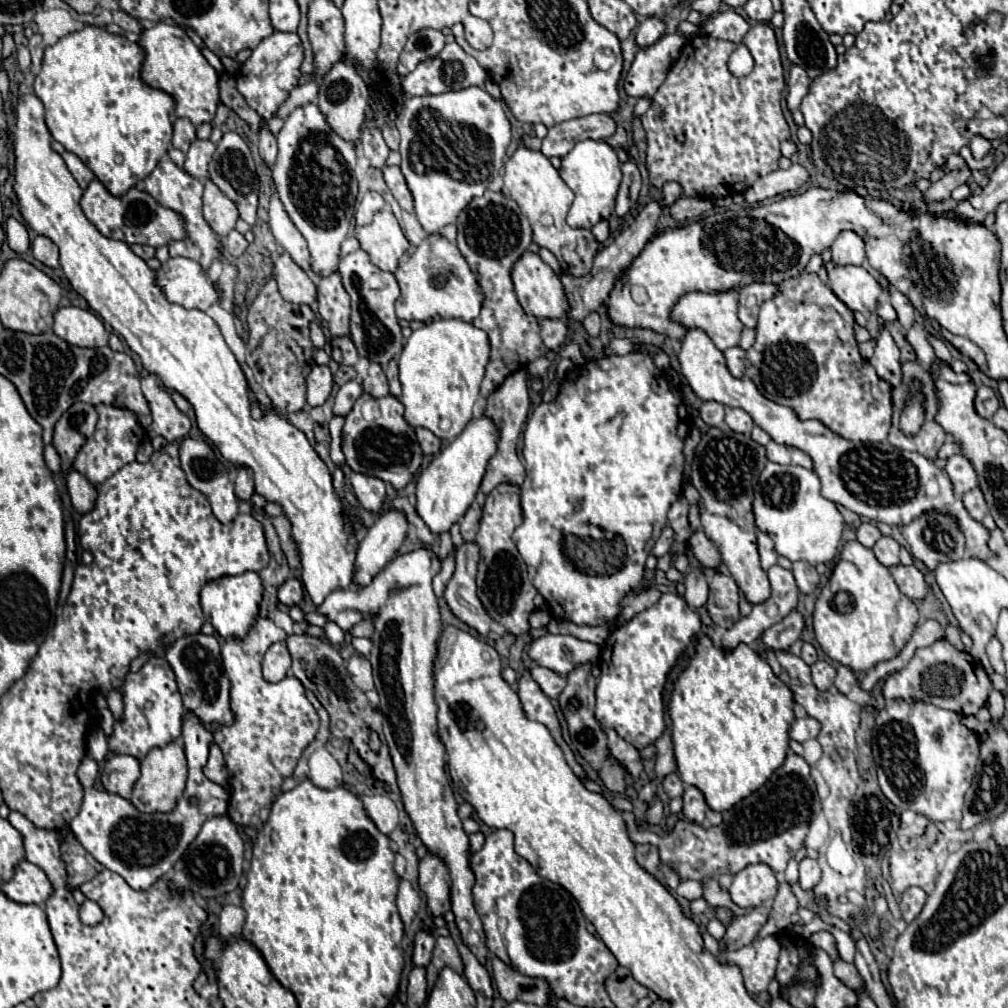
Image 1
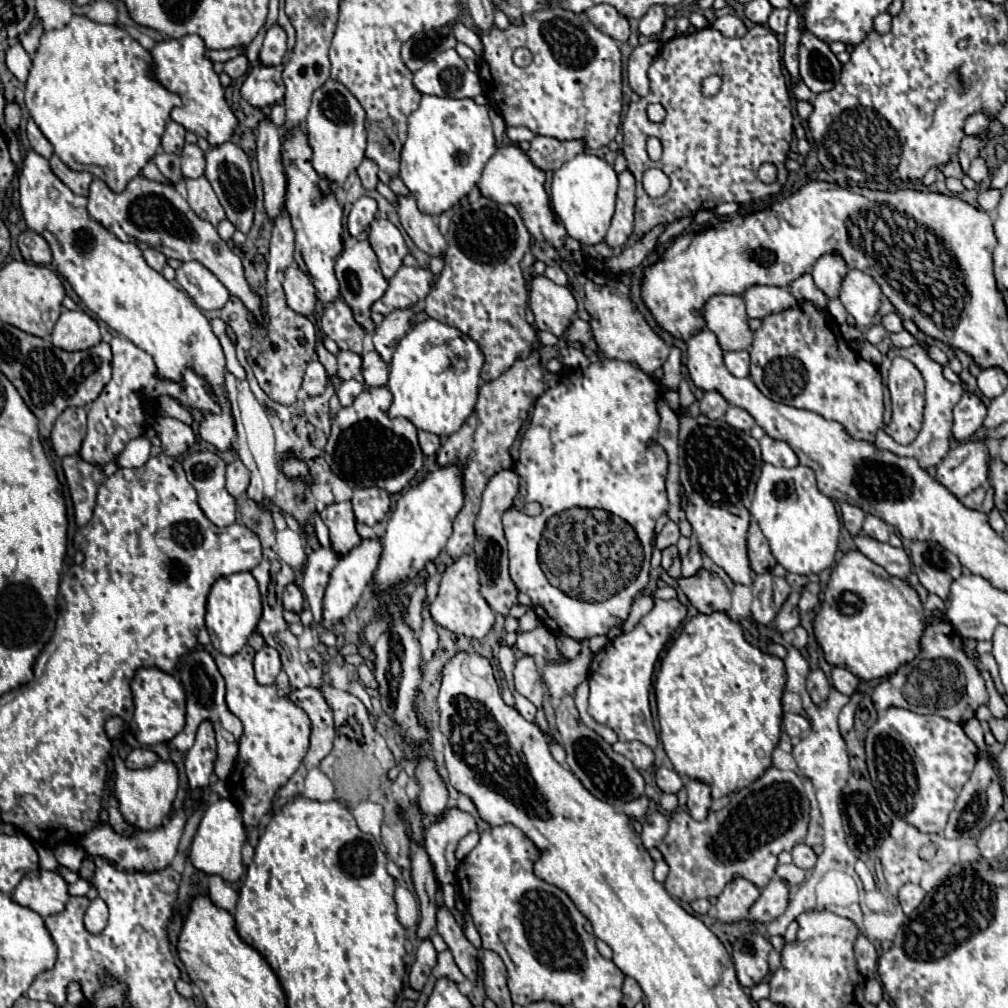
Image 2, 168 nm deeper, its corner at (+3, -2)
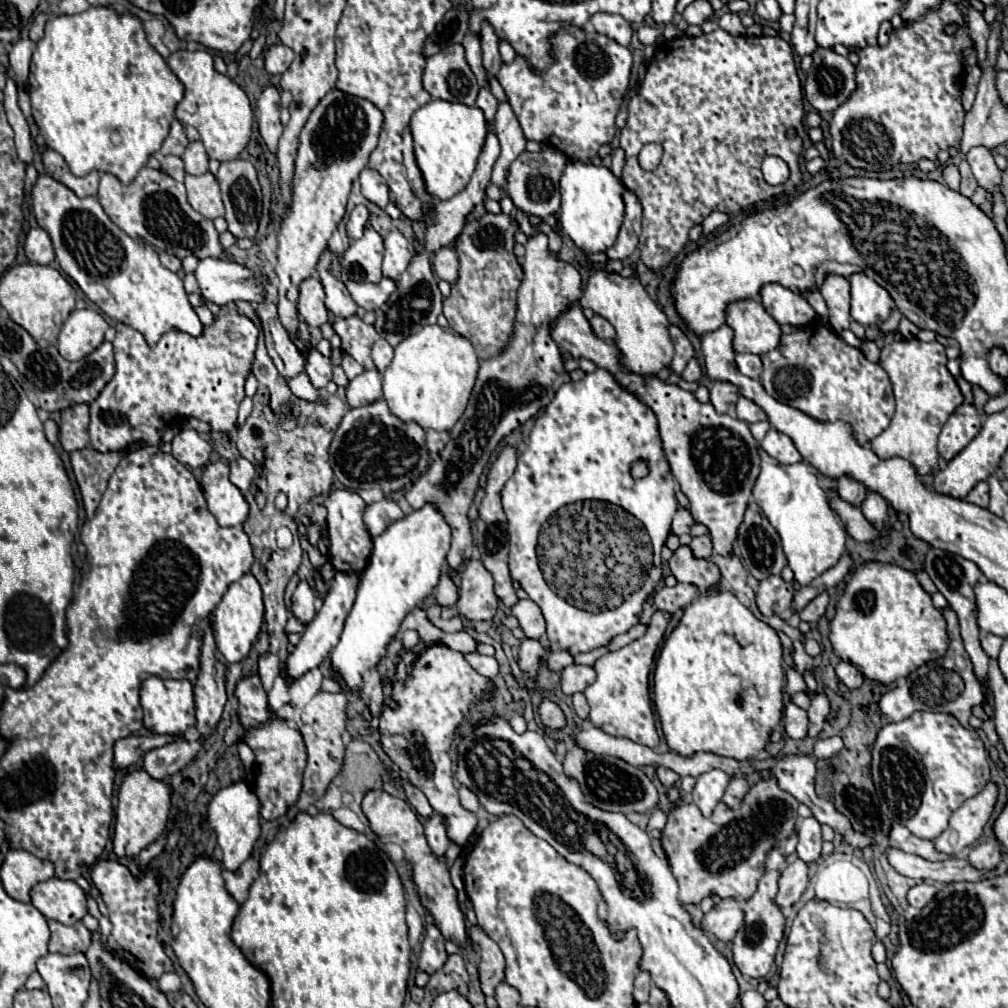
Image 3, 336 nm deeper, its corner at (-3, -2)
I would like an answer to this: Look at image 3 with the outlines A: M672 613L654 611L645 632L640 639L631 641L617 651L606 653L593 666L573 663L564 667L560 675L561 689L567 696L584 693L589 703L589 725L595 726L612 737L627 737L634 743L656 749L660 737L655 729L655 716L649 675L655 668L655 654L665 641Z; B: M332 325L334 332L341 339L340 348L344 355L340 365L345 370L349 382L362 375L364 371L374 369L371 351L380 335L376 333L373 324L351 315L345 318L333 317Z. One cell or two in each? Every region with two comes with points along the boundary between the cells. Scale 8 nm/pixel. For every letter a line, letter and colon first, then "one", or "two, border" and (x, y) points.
A: two, border (592, 666), (595, 677), (584, 692)
B: two, border (344, 353), (350, 354), (366, 369)

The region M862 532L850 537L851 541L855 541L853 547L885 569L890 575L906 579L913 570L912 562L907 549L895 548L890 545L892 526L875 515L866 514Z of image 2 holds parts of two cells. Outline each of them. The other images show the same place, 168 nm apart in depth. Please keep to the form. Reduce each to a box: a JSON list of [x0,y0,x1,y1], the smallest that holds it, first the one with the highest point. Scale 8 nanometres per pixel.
[[862,514,893,542],[850,533,913,579]]

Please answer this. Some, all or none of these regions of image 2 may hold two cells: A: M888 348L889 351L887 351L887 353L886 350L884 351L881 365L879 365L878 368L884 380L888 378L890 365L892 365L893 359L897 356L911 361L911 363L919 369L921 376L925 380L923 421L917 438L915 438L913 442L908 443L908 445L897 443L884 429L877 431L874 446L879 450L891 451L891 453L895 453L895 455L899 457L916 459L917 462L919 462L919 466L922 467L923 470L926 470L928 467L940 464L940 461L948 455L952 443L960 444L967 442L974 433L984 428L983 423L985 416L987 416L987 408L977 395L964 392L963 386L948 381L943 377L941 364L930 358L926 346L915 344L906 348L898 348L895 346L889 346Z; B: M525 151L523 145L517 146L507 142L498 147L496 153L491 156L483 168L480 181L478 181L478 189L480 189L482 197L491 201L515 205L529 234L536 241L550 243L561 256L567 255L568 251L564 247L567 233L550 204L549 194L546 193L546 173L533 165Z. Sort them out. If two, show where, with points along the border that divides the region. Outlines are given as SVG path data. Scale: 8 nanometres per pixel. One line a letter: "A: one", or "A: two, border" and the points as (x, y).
A: two, border (964, 392), (952, 407), (951, 443)
B: one

